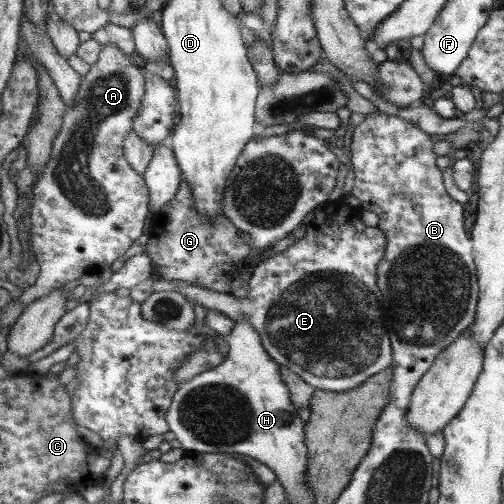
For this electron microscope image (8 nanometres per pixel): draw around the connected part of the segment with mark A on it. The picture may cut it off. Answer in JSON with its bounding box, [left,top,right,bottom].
[22,44,149,304]

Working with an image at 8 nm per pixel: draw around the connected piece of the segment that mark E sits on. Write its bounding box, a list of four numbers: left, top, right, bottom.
[174,198,393,392]

